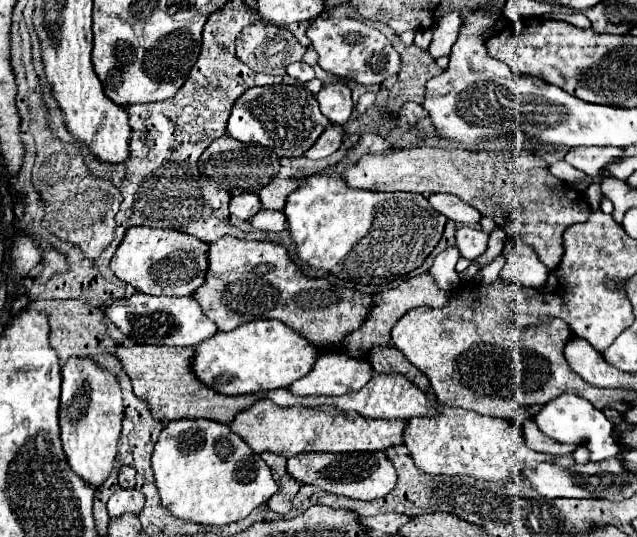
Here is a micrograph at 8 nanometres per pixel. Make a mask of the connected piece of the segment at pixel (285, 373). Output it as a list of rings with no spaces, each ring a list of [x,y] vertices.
[[[255,320],[237,326],[231,332],[219,332],[213,340],[197,346],[193,360],[195,376],[221,394],[257,394],[265,396],[269,390],[287,388],[295,380],[311,372],[321,350],[311,344],[297,330],[279,320]]]

